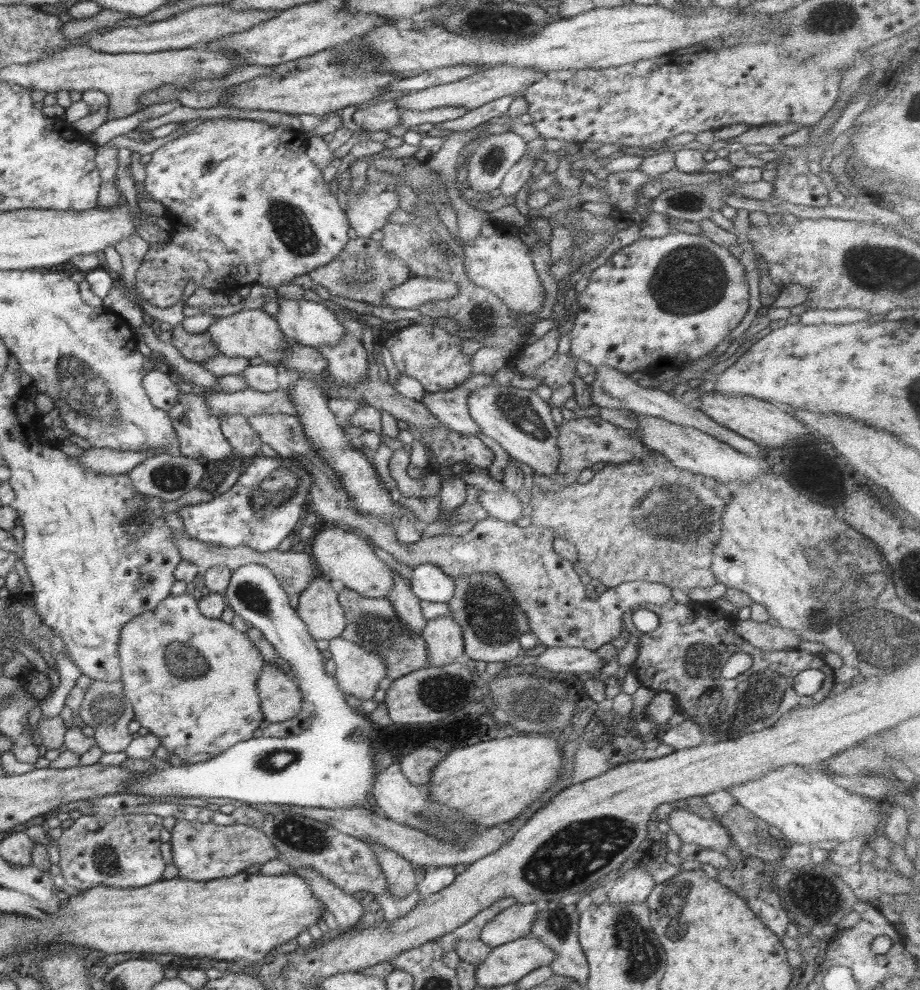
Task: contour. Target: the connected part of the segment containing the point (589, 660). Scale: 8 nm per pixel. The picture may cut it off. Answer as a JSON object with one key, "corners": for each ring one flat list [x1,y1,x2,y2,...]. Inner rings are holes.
{"corners":[[546,647,546,650,536,656,536,664,545,669,557,672,579,674,581,672,601,671,603,662,596,650,582,647]]}

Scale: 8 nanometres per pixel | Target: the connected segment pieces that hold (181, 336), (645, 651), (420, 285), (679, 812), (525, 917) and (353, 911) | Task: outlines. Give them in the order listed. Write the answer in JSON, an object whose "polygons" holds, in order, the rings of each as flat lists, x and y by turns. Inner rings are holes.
{"polygons":[[[181,324,172,328,171,343,184,358,196,364,203,364,207,358,221,354,208,331,192,334]],[[672,598,664,605,650,604,650,610,660,619,660,626,652,633,640,632,632,625,632,613,637,609,626,609,623,614,622,636,634,636,639,639,638,652,635,654,635,672,641,686,664,691,674,696,678,711,685,713,687,719,702,726,704,733,712,734,719,740,735,739,745,734,771,727,782,715,797,706,811,707,829,696,836,680,834,669,827,665,821,656,802,649,760,650,747,640,736,635,731,624,737,619,724,612,718,603,703,602,693,605,684,604],[815,668,825,674,824,682,818,692,812,696,800,696,793,687,799,672]],[[411,277,385,294,384,304,394,308,420,308,424,304,448,300,459,294,452,281]],[[669,809,667,823,684,843,721,853,731,848,731,836,718,819,708,819,686,809]],[[515,901,482,927,479,939,494,948,508,941,528,937,538,911,534,903,522,904]],[[300,867,294,873,307,882,312,892,323,902,323,906,334,914,340,930,353,929,358,921,364,923,364,907,360,905,359,898,356,900,355,896,346,894,313,868]]]}

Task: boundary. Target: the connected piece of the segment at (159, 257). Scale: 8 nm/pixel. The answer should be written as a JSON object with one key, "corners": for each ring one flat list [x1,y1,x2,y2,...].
{"corners":[[205,119,203,123,192,128,190,132,182,134,176,140,166,142,152,153,149,163,145,164,145,192,155,201,161,202,167,209,167,214,161,220,167,227,170,234,170,241,167,243,150,243,149,250,143,257,140,268,136,272,135,292,140,294,146,302,168,308,181,300,186,284,192,281,196,286,204,286,208,290,222,292,233,292,243,285,261,284,266,287,278,287,282,284,292,283,292,279,306,275,318,266,328,264,333,258,343,252,345,244,351,239,348,237,350,225,346,213,340,208,337,195,330,191,329,185,324,182,322,172,308,158,307,134,300,129,286,129,282,126,272,126,266,122,250,119]]}

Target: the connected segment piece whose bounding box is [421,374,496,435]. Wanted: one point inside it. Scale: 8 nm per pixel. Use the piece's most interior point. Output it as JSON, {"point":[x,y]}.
{"point":[450,407]}

